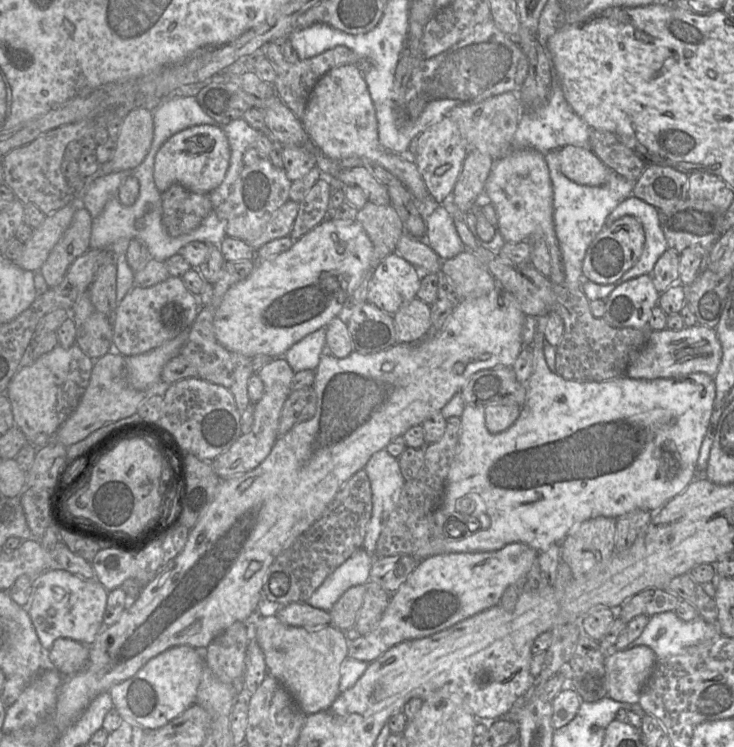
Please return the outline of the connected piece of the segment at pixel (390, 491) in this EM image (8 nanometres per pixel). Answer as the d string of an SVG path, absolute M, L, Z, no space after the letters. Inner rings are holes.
M386 449L374 453L364 470L372 490L372 514L362 548L374 556L378 538L397 505L406 480L402 476L398 459Z

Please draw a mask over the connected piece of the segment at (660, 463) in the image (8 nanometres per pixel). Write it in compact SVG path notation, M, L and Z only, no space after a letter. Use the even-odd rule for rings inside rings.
M548 315L536 317L538 318L537 329L531 344L534 353L534 370L526 383L526 401L517 421L509 429L499 434L491 434L485 424L486 406L466 404L464 408L461 415L460 437L456 454L447 476L441 504L433 515L432 556L445 553L496 551L514 542L524 543L538 552L544 551L552 544L560 544L574 528L585 520L598 516L617 519L636 509L656 512L669 500L682 493L697 477L697 460L703 439L710 424L716 397L716 386L713 376L709 376L706 373L691 373L673 378L653 380L632 379L626 375L602 382L566 380L555 372L552 372L545 361L544 345L546 341L544 331ZM469 493L477 493L482 497L486 505L486 513L491 520L490 526L487 529L477 530L463 539L448 539L445 535L445 522L459 514L456 509L456 501Z

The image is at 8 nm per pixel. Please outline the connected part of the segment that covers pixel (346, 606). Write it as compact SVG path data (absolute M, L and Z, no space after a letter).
M357 585L349 588L329 611L330 624L341 631L354 627L362 607L367 585Z

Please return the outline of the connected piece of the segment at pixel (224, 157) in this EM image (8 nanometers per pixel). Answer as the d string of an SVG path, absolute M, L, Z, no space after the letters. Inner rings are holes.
M197 125L171 136L158 150L154 162L154 182L162 194L173 184L181 184L197 193L210 193L226 175L230 162L230 146L222 126Z

